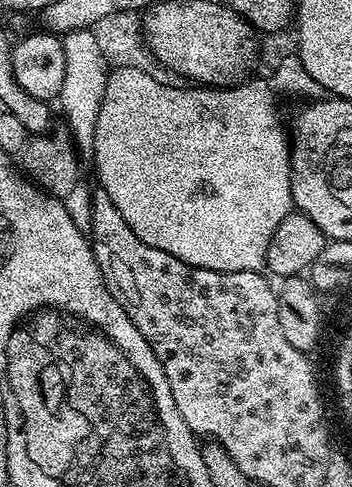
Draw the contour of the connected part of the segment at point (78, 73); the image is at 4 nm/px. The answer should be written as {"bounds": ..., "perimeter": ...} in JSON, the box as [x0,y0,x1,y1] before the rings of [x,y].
{"bounds":[61,29,109,162],"perimeter":[[[77,29],[64,33],[61,37],[65,51],[65,79],[63,80],[63,117],[67,120],[66,132],[75,146],[75,152],[84,162],[95,160],[95,140],[97,139],[97,111],[101,111],[101,99],[105,95],[105,83],[109,66],[97,47],[97,40],[91,29]]]}

